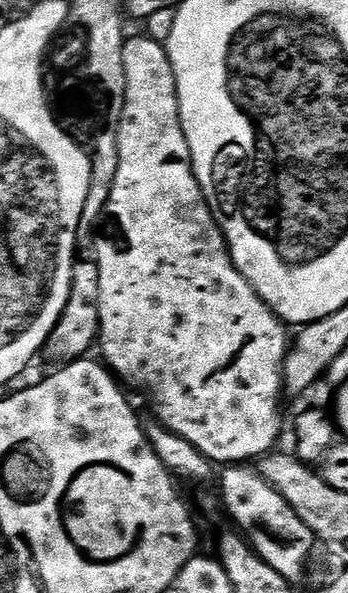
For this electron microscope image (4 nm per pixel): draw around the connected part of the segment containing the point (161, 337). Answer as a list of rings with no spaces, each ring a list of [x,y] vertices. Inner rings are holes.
[[[126,37],[124,43],[124,79],[126,80],[126,94],[124,95],[124,111],[120,115],[118,128],[118,154],[120,163],[116,167],[116,183],[112,183],[112,195],[106,204],[105,216],[110,217],[114,224],[114,234],[110,241],[106,241],[98,249],[96,260],[100,267],[100,349],[101,360],[105,362],[111,373],[119,382],[131,385],[142,393],[150,396],[150,405],[154,408],[157,424],[163,425],[180,439],[192,443],[192,447],[199,449],[206,460],[217,463],[219,466],[229,467],[235,463],[254,463],[266,456],[275,448],[278,436],[282,433],[282,409],[278,404],[284,398],[282,384],[282,364],[286,362],[288,348],[287,326],[274,314],[271,309],[256,295],[256,291],[240,275],[230,254],[230,246],[214,218],[214,212],[206,201],[204,191],[194,174],[194,164],[190,158],[188,139],[184,135],[184,127],[180,119],[178,106],[178,88],[176,75],[172,71],[170,56],[165,44],[151,37]]]

